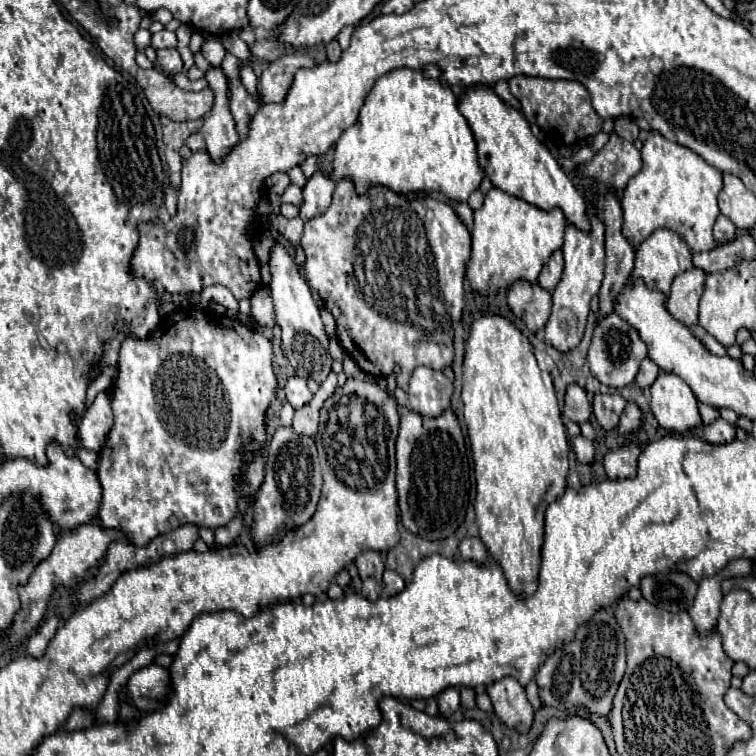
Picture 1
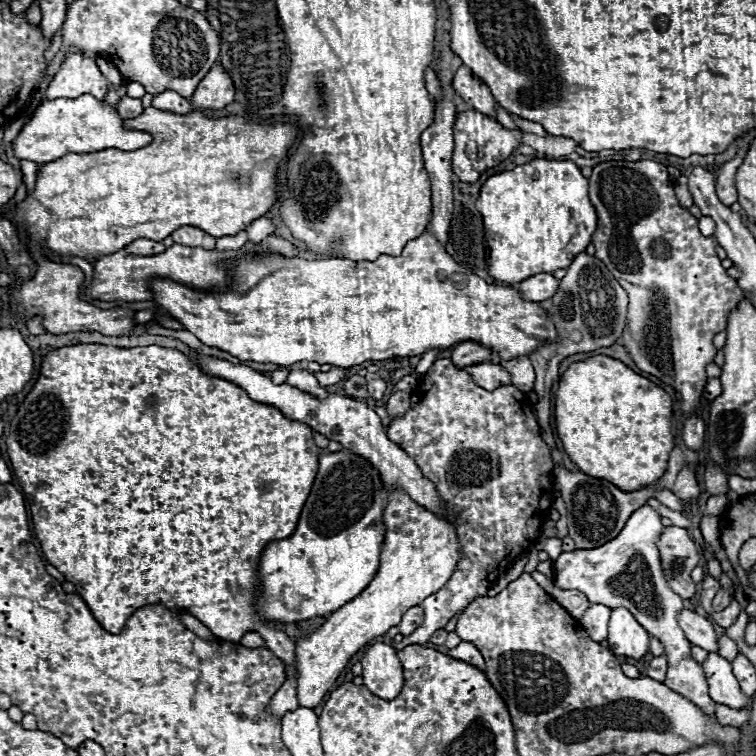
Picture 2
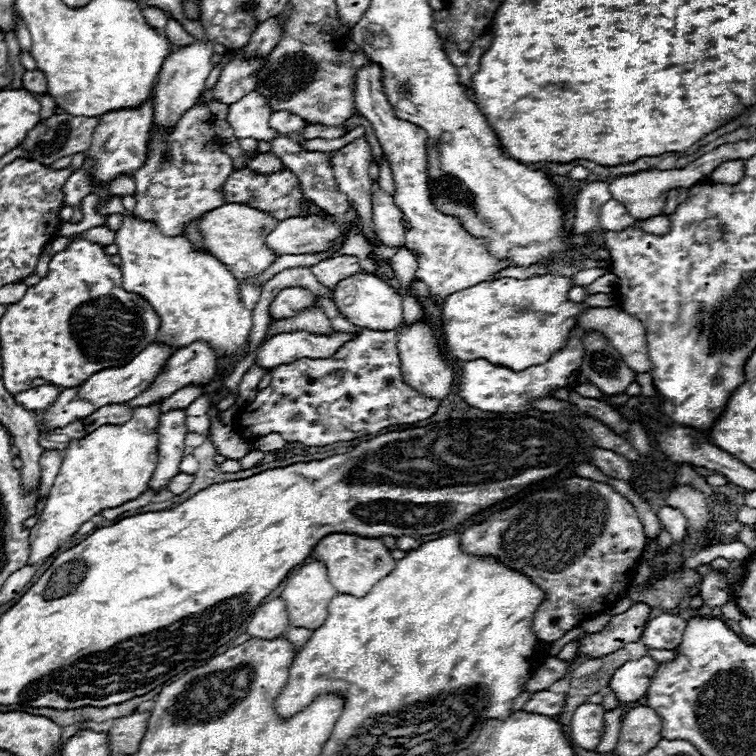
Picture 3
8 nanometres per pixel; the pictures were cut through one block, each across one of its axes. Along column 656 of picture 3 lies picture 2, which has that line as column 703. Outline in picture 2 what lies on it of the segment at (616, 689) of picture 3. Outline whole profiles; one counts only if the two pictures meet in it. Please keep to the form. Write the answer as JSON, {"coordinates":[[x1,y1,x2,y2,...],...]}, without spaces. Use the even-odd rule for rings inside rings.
{"coordinates":[[712,652,708,660,702,662,702,668,710,686,710,696,716,704,724,704,732,710,742,710,752,702,752,698,740,690,738,680,732,674,732,664,726,658]]}

